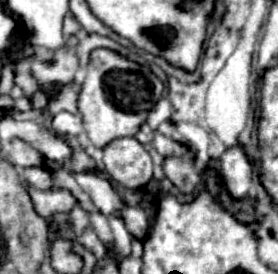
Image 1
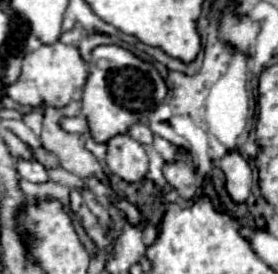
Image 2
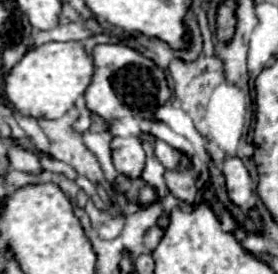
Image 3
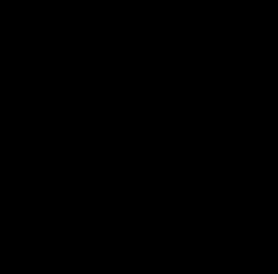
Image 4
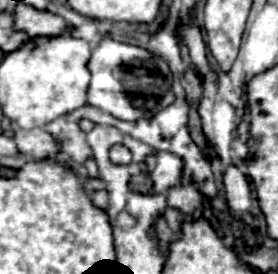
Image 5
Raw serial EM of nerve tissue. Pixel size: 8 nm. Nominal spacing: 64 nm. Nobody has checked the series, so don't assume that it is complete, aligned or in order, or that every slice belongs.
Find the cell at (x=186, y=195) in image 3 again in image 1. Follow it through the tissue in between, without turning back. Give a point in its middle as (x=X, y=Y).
(x=182, y=174)

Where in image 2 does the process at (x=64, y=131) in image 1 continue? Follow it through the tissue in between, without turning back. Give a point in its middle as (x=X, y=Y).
(x=77, y=125)

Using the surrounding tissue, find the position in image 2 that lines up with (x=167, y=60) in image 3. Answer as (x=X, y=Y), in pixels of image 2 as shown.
(x=167, y=60)

